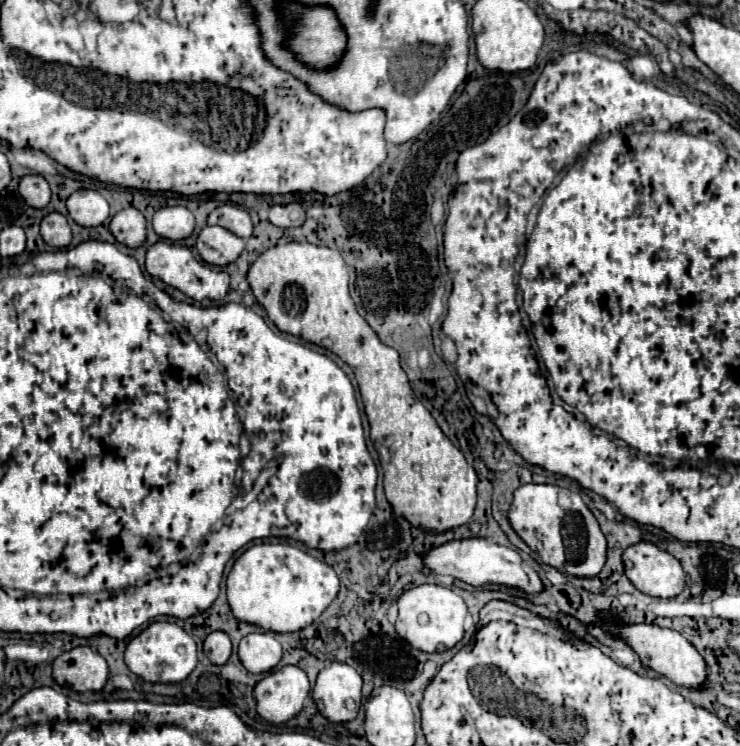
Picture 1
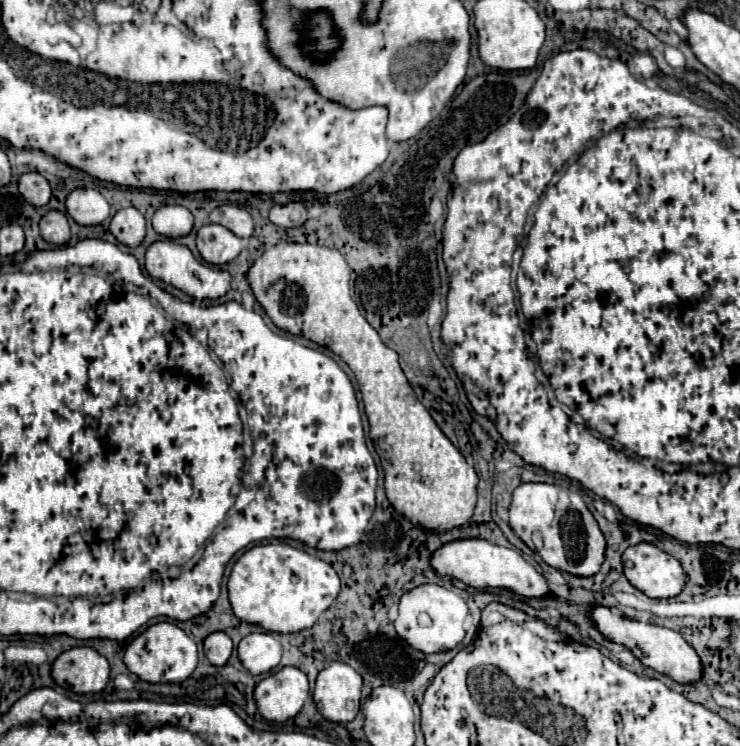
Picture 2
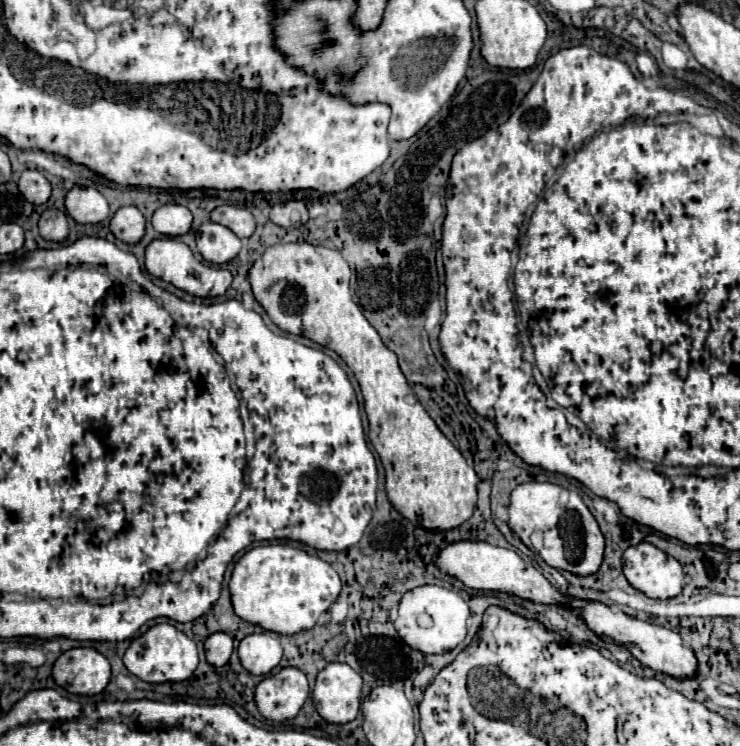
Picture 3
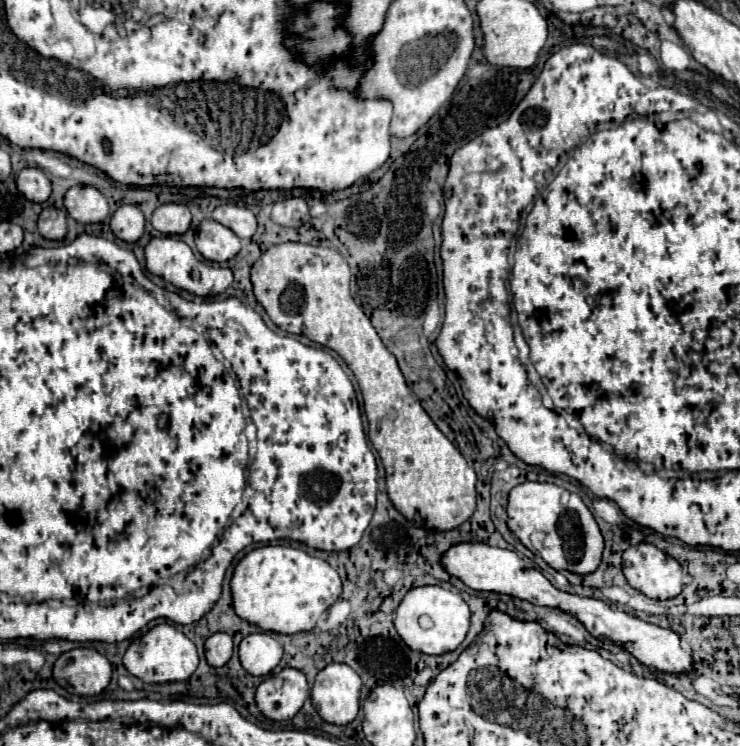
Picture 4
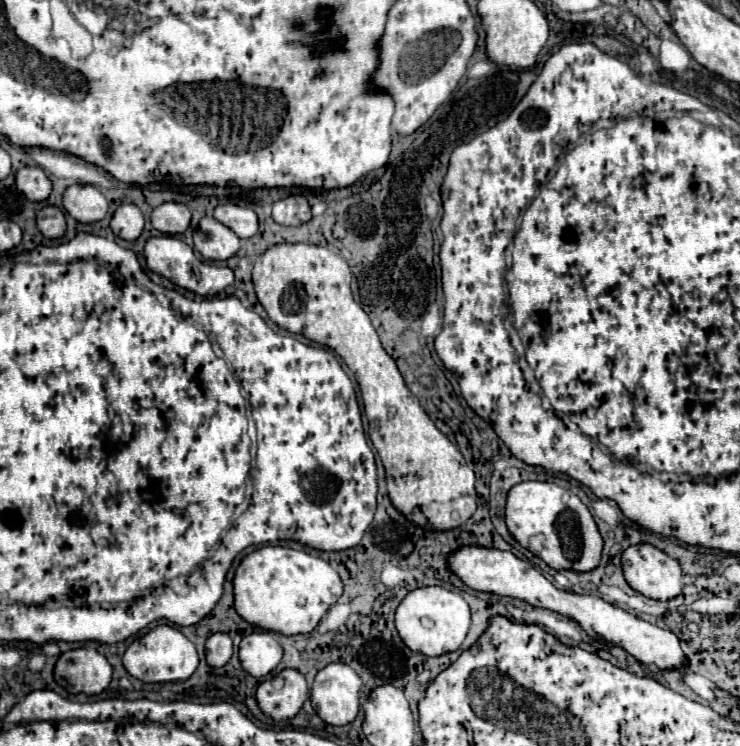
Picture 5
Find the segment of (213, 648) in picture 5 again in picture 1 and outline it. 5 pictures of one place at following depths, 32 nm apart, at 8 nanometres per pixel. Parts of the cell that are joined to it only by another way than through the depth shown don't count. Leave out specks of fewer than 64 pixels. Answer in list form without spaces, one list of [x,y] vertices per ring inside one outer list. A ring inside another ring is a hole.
[[[212,632],[206,636],[204,654],[212,664],[218,664],[218,666],[226,664],[226,660],[230,658],[230,652],[232,652],[232,642],[226,632]]]

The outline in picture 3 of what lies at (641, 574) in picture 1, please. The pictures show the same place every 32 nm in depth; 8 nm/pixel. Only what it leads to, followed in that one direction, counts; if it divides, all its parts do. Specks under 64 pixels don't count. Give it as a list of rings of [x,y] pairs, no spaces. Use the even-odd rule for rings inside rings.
[[[640,542],[630,546],[622,560],[628,582],[648,598],[674,598],[684,588],[684,570],[680,562],[654,544]]]

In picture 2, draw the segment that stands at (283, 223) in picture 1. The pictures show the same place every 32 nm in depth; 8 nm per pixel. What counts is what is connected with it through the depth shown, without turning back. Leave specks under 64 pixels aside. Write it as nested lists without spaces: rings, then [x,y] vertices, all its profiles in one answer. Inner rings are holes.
[[[290,202],[290,204],[276,204],[270,210],[270,222],[282,228],[294,228],[302,226],[306,222],[306,208],[300,202]]]

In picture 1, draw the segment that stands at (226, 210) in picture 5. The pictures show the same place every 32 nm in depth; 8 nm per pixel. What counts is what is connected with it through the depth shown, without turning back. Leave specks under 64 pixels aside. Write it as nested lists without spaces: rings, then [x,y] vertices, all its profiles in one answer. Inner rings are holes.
[[[222,204],[208,216],[208,226],[222,226],[240,238],[250,238],[252,220],[246,210],[230,204]]]

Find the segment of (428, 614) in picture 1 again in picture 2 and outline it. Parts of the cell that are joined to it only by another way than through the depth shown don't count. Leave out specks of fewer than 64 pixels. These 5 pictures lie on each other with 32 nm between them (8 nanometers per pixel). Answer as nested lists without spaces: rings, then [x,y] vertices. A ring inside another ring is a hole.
[[[422,584],[414,590],[408,590],[400,598],[400,614],[394,622],[394,628],[400,638],[404,638],[412,648],[434,654],[454,648],[464,640],[464,620],[468,614],[466,602],[452,590],[436,586],[436,584]]]

